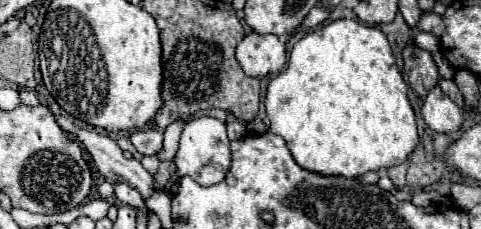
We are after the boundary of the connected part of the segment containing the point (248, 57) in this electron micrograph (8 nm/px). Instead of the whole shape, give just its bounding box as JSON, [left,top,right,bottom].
[235,34,287,78]

